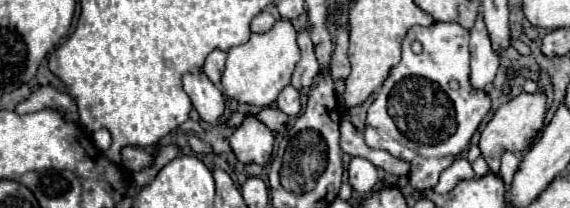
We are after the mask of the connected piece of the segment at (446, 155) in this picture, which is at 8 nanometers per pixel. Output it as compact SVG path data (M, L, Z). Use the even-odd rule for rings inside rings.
M434 22L428 28L410 28L402 42L402 60L392 68L368 108L366 144L410 162L408 180L420 192L436 186L440 172L468 148L472 134L490 112L488 94L470 86L468 42L468 30L458 24ZM414 40L422 44L422 54L410 50Z

